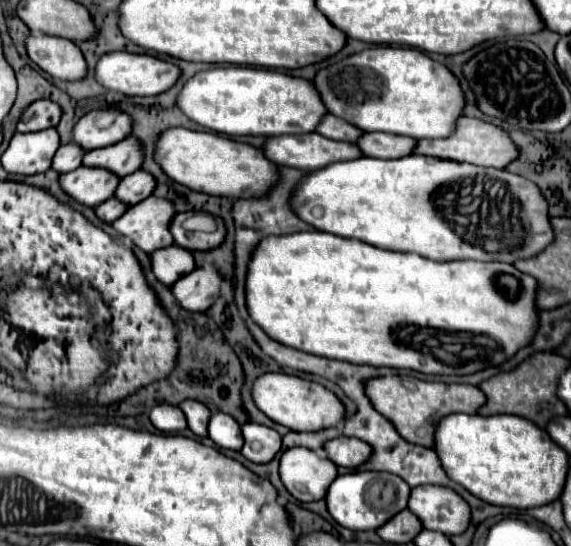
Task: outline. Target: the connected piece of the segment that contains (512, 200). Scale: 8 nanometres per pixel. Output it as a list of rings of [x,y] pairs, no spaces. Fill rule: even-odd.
[[[421,155],[391,161],[361,157],[355,161],[333,163],[309,173],[309,177],[305,177],[295,189],[291,205],[303,221],[319,231],[359,239],[381,249],[417,253],[433,261],[475,259],[515,263],[539,255],[555,239],[549,221],[549,203],[533,181],[505,169],[477,167]]]

